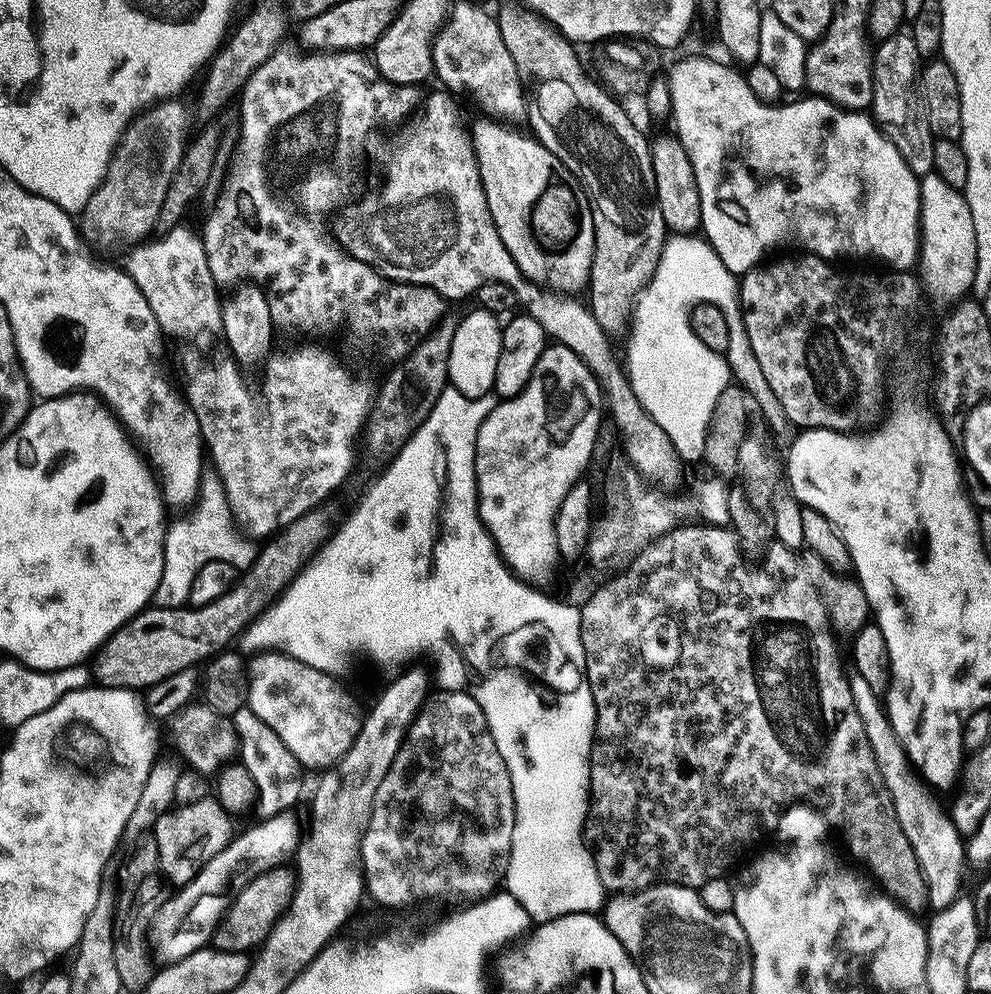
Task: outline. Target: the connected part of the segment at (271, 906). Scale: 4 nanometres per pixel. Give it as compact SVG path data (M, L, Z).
M279 866L254 877L239 889L241 891L229 903L219 929L212 935L210 944L222 952L247 952L259 949L272 928L287 909L288 893L296 887L296 878L291 867Z

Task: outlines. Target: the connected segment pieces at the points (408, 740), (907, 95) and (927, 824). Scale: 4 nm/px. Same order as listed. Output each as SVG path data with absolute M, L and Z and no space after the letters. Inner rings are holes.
M437 691L437 696L429 695L424 701L423 708L417 713L415 720L409 725L403 744L392 760L388 773L382 778L381 785L373 798L373 810L370 814L369 826L364 832L361 842L361 862L364 864L364 883L366 892L375 892L379 896L377 905L388 910L400 910L404 904L415 905L424 902L424 892L437 892L448 884L448 888L456 888L456 898L472 896L470 898L484 898L495 893L501 887L507 874L507 864L511 858L511 838L513 837L514 822L516 821L516 807L514 806L514 790L510 782L510 770L506 770L506 762L502 762L502 754L498 754L498 746L494 746L494 738L488 729L486 718L478 706L478 702L466 691L449 692Z
M901 30L894 36L885 36L875 45L872 58L872 102L871 115L881 132L906 162L906 166L918 178L932 172L934 166L934 146L930 126L926 122L924 102L920 99L918 77L922 58L914 46L911 35Z
M852 670L847 673L847 677L850 694L858 710L858 718L862 718L862 726L866 726L870 750L874 750L878 770L882 774L884 785L888 787L888 793L892 796L896 817L920 863L924 885L928 891L928 908L932 910L946 908L961 895L960 879L964 876L964 864L966 865L965 837L961 836L954 826L945 805L943 808L932 797L933 789L914 771L900 737L892 729L882 700L880 704L881 697L866 683L866 678L862 678L862 674Z

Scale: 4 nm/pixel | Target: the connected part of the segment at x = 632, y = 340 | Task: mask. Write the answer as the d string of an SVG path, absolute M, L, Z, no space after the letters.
M672 234L663 241L656 272L634 304L626 362L628 380L638 402L669 435L684 462L703 457L714 402L730 387L728 363L696 336L692 310L698 304L714 304L720 297L730 300L736 292L737 277L726 270L707 240L696 234Z

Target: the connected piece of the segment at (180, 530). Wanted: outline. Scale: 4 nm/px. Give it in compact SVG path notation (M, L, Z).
M201 471L198 503L192 510L189 516L184 516L173 524L171 521L164 533L164 569L154 597L157 608L185 607L188 604L190 586L194 586L194 578L198 570L206 566L206 562L221 560L230 562L238 570L247 570L257 558L257 545L252 545L255 543L247 535L242 534L233 517L232 507L228 505L228 495L224 492L224 483L220 480L219 472Z

